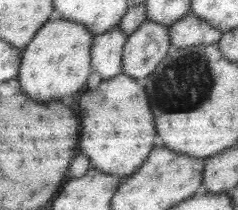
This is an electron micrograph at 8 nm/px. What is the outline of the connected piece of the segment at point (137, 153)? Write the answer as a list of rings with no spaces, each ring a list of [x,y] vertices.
[[[121,73],[108,80],[103,79],[96,90],[88,90],[88,94],[84,93],[82,110],[80,110],[80,154],[88,156],[94,168],[112,176],[130,176],[142,166],[146,156],[154,148],[154,142],[152,142],[156,138],[154,114],[150,110],[148,96],[144,90],[138,80]]]

